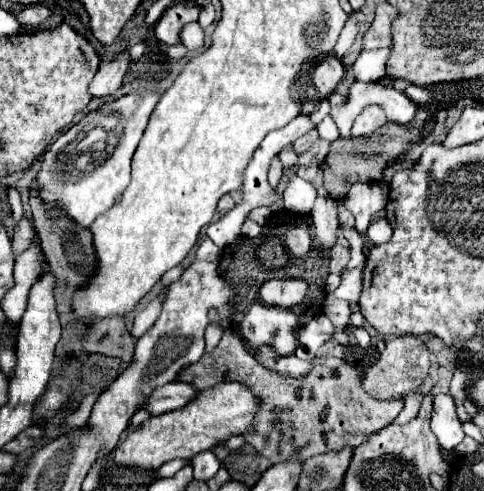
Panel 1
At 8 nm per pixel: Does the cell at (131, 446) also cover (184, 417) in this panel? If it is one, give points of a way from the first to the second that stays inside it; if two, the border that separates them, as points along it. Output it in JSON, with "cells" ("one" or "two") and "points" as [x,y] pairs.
{"cells":"one","points":[[171,437],[177,425]]}

